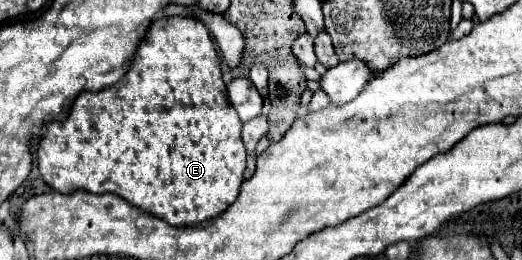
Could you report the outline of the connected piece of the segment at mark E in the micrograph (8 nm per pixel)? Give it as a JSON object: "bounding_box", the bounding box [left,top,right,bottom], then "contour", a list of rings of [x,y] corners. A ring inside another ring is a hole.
{"bounding_box":[36,16,246,226],"contour":[[[170,16],[170,18],[158,18],[150,24],[146,38],[140,42],[140,46],[136,48],[136,53],[132,60],[130,70],[126,72],[126,76],[116,82],[114,86],[108,86],[100,92],[84,92],[80,94],[80,98],[76,98],[76,102],[70,108],[70,114],[66,120],[62,122],[48,122],[46,124],[46,132],[42,134],[38,146],[36,146],[36,156],[38,156],[38,170],[42,174],[42,180],[56,192],[60,194],[70,194],[78,188],[92,192],[92,194],[104,194],[104,192],[112,192],[128,202],[132,202],[134,206],[166,220],[172,226],[188,226],[188,224],[200,224],[206,220],[212,220],[216,216],[220,216],[238,196],[240,184],[242,184],[242,174],[246,168],[246,150],[240,138],[240,130],[242,130],[242,122],[234,110],[234,106],[230,106],[228,96],[226,96],[226,86],[222,82],[222,74],[220,74],[220,58],[218,52],[214,48],[214,42],[208,34],[208,28],[198,20],[198,18],[190,18],[190,16]]]}

